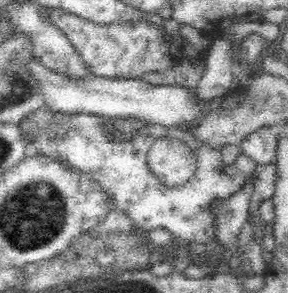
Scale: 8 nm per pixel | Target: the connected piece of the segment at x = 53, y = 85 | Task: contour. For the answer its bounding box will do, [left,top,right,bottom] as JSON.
[22,55,207,126]

